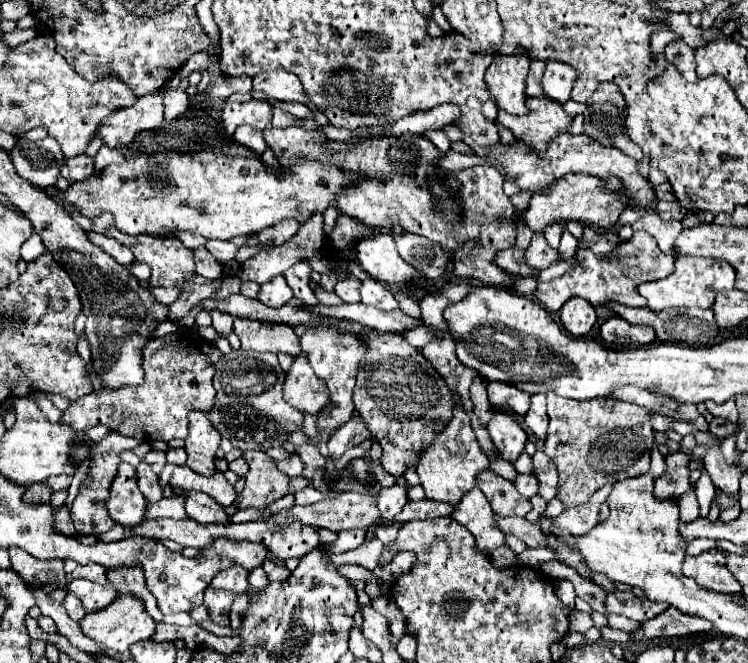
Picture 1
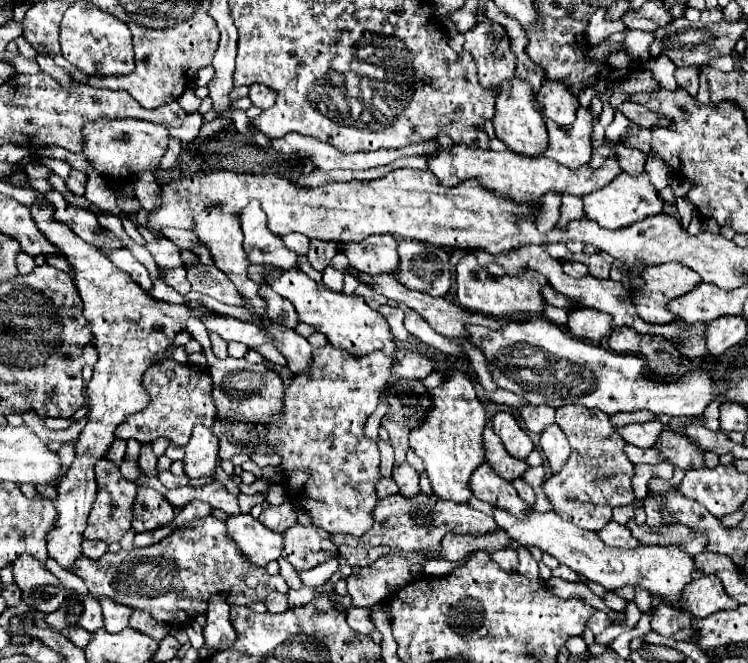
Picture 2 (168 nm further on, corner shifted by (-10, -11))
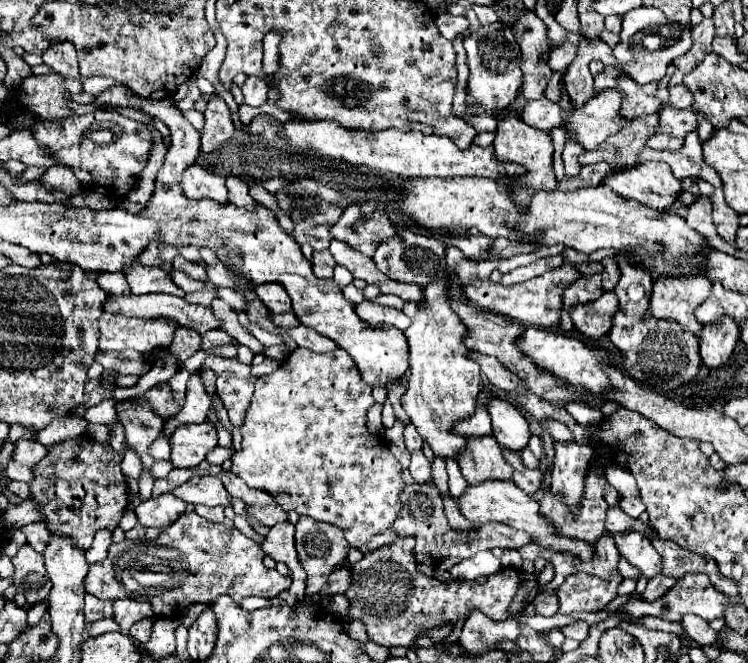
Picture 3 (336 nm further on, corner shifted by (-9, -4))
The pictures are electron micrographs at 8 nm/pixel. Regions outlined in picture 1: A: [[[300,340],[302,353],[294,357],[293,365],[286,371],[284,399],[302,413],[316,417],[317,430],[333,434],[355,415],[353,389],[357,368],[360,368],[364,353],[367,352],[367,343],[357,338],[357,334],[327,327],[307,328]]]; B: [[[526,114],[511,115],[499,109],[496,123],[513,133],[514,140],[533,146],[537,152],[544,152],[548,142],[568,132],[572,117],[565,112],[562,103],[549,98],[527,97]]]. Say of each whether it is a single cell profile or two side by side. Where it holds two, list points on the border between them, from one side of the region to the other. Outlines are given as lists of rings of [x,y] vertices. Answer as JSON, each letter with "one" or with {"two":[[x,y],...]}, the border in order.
{"A":{"two":[[302,352],[306,356],[308,365],[326,384],[329,393],[328,405],[317,418]]},"B":"one"}

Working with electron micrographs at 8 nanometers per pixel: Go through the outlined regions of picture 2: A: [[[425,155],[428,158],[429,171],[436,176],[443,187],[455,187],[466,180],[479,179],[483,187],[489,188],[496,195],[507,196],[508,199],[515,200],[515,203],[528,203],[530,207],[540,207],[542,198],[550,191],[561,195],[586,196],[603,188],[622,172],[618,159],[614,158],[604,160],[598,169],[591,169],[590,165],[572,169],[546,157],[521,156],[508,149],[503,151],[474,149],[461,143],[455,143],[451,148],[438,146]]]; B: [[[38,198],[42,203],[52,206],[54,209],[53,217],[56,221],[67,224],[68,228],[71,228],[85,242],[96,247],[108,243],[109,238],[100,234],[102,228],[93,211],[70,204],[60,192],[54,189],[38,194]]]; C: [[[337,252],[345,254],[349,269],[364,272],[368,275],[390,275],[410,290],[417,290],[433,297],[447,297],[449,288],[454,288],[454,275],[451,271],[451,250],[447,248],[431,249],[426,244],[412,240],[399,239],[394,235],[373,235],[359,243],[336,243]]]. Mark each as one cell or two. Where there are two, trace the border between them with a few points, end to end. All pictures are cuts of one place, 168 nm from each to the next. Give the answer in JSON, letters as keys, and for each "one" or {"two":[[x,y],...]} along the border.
{"A":"one","B":"one","C":{"two":[[398,240],[398,266],[393,274]]}}

